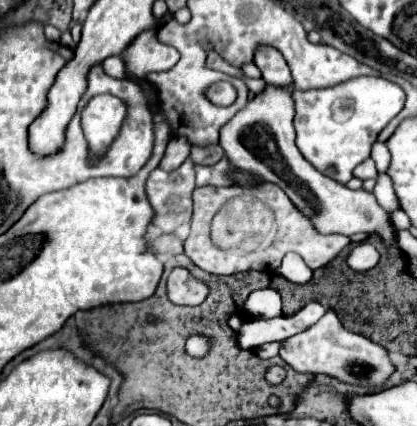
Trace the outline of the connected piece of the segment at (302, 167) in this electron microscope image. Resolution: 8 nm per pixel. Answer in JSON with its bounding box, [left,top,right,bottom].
[221,86,395,244]

